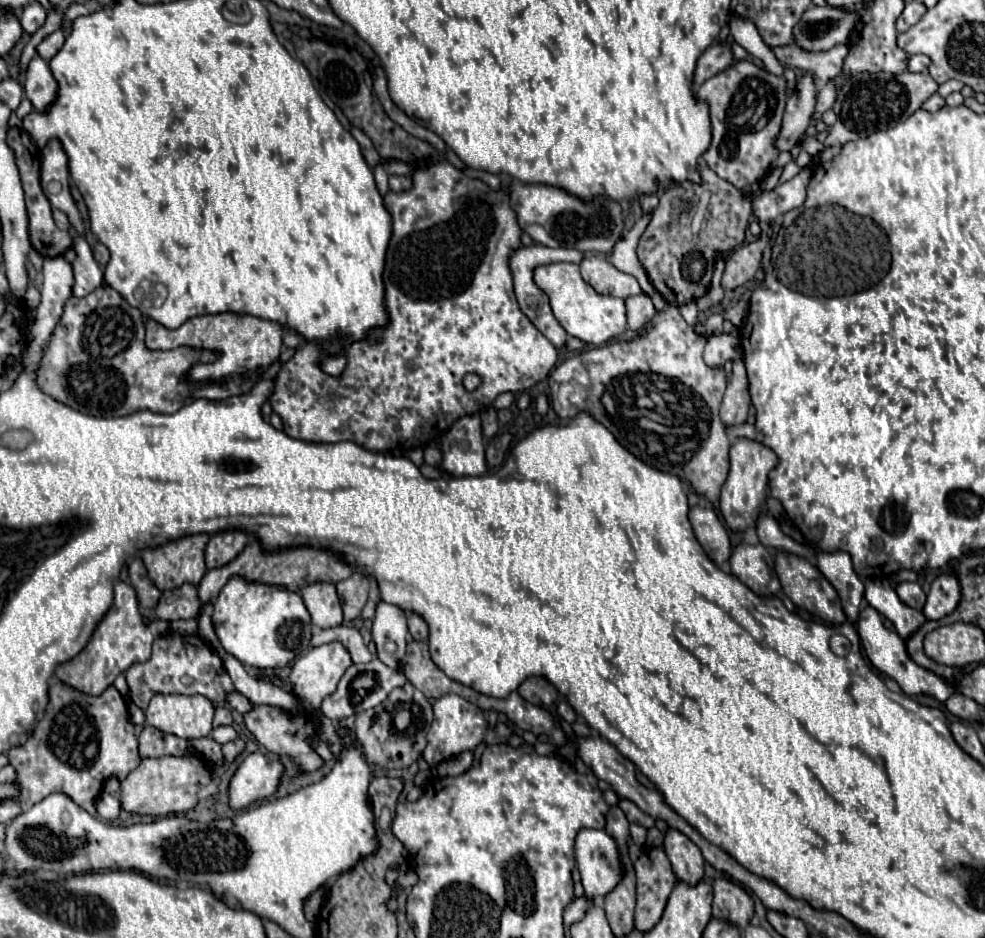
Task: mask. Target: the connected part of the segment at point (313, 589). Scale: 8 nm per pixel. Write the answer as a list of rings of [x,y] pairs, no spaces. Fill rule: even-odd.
[[[315,583],[307,585],[299,591],[307,611],[311,613],[313,625],[325,629],[325,627],[337,627],[343,623],[343,611],[339,597],[335,593],[335,585],[331,583]]]

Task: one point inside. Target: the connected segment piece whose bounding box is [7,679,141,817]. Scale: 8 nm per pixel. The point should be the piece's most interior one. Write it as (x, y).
(81, 741)

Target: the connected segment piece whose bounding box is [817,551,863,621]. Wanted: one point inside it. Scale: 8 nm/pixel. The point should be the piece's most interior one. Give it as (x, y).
(837, 568)

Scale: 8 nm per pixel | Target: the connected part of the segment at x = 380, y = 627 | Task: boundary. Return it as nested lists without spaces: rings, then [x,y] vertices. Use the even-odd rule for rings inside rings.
[[[379,603],[377,613],[373,619],[373,641],[377,643],[377,655],[379,659],[389,665],[397,667],[401,657],[405,655],[405,639],[407,639],[407,615],[403,609],[389,605],[389,603]],[[387,643],[395,643],[395,651],[387,651]]]

